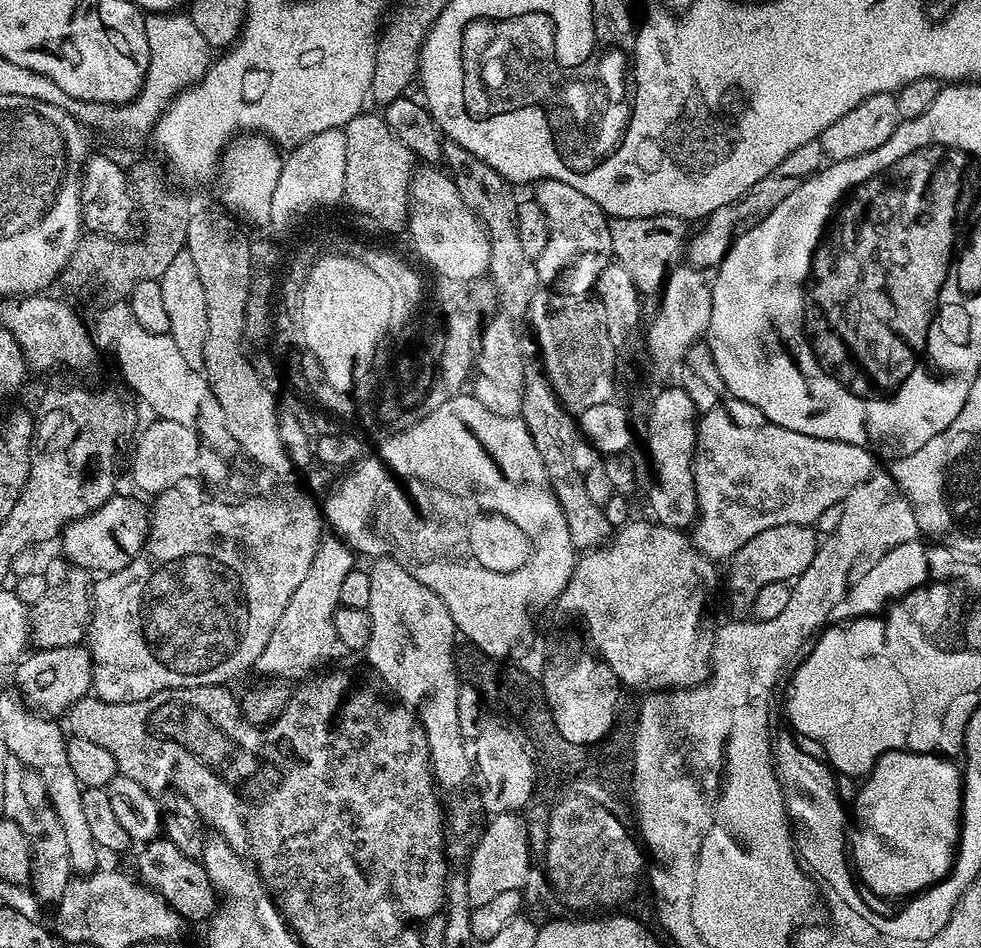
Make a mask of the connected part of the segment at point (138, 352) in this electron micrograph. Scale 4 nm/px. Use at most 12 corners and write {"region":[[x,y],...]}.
{"region":[[127,302],[90,328],[159,419],[209,448],[230,440],[203,371],[172,336],[150,334]]}

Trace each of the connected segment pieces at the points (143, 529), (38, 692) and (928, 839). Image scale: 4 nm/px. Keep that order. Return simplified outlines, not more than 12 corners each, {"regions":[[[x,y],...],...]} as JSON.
{"regions":[[[111,496],[68,523],[69,565],[117,572],[146,542],[149,505]],[[75,644],[15,665],[15,691],[56,718],[89,695],[92,656]],[[940,754],[876,759],[852,812],[871,895],[938,882],[962,827]]]}

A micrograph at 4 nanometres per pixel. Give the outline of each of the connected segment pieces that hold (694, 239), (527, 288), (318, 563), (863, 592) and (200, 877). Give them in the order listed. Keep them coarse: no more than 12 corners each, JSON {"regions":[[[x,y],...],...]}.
{"regions":[[[762,178],[735,204],[718,206],[686,244],[687,263],[715,269],[798,178]],[[448,140],[443,163],[490,242],[499,311],[527,317],[541,287],[518,239],[513,185]],[[321,539],[255,671],[303,681],[337,651],[334,614],[354,567]],[[924,542],[882,557],[834,606],[837,618],[889,602],[956,572],[953,553]],[[163,838],[139,851],[144,887],[185,922],[207,921],[218,897],[200,860]]]}

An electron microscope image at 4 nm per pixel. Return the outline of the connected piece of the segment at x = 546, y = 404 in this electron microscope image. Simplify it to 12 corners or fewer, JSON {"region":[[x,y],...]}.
{"region":[[525,371],[520,416],[578,550],[612,539],[576,465],[578,424],[543,371]]}

